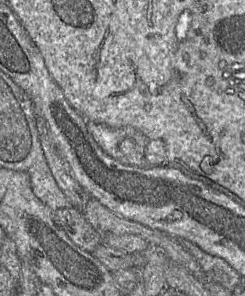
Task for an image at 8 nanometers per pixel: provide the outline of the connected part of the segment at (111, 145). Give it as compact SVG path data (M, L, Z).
M88 121L87 124L89 133L92 135L99 147L107 155L124 165L130 165L130 163L119 149L119 143L123 139L130 138L134 140L137 151L141 154L145 153L143 144L146 140L138 132L128 127L129 126L112 128L105 124L95 123L92 121Z

